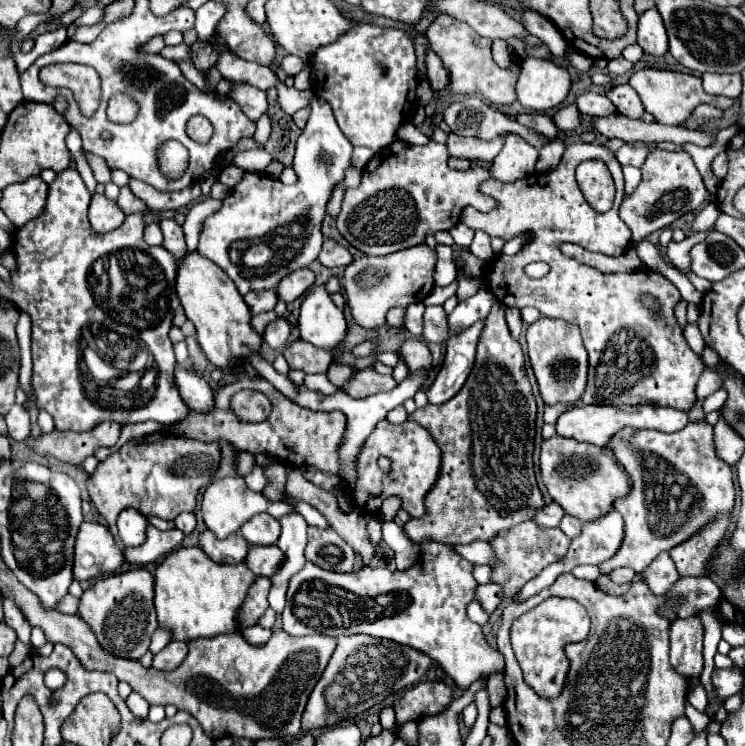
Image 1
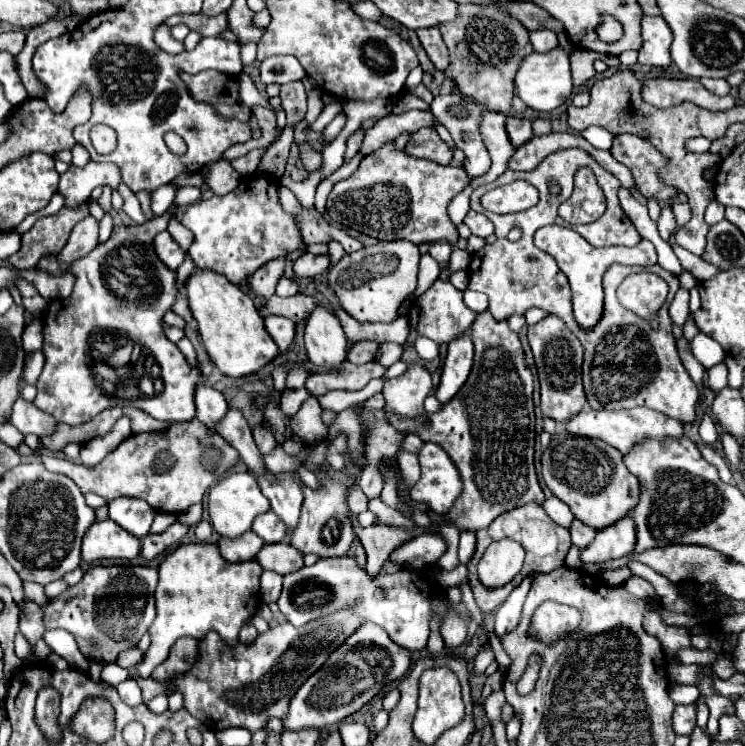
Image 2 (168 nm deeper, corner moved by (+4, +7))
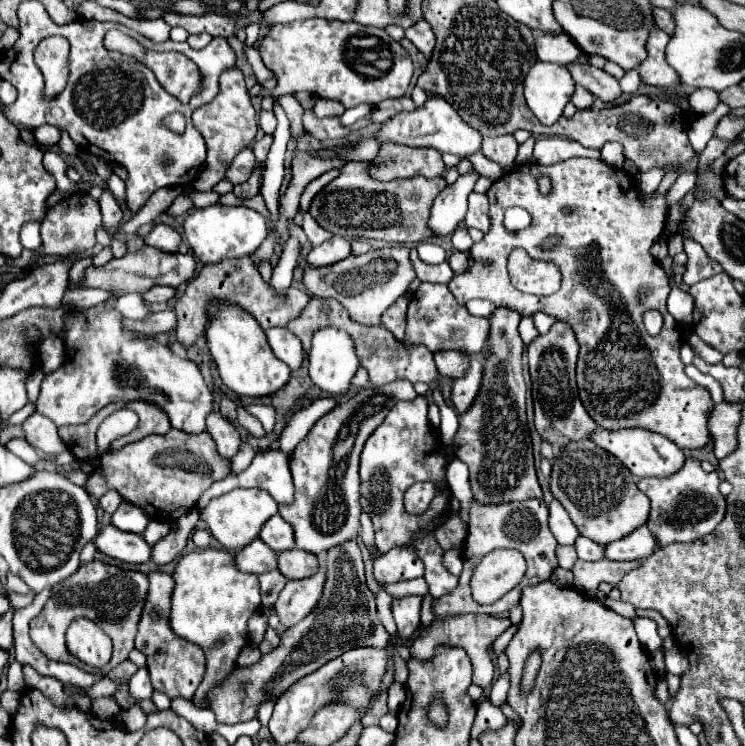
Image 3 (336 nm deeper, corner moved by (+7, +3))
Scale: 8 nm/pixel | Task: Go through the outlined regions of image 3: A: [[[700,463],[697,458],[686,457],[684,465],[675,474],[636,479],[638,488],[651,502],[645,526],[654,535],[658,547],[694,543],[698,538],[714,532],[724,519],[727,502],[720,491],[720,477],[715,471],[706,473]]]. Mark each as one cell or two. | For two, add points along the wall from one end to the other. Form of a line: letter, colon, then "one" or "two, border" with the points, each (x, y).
A: one

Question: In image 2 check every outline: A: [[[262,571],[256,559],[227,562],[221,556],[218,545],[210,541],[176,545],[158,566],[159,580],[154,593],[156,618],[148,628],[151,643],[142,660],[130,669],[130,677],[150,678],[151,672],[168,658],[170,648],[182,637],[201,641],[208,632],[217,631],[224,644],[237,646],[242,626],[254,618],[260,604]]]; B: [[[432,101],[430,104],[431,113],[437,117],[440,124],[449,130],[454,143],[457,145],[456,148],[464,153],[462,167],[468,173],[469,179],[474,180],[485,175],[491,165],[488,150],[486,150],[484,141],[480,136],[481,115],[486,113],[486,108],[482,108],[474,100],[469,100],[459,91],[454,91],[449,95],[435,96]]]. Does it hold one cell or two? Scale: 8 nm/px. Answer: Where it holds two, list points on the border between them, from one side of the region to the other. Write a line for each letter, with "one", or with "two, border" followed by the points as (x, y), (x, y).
A: one
B: one

